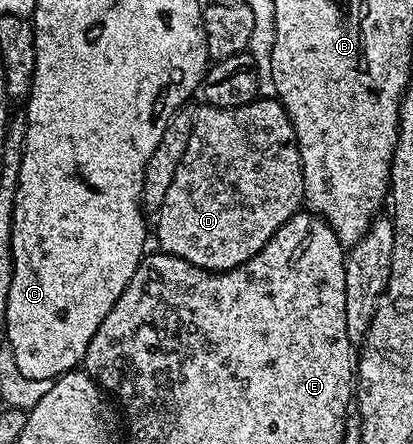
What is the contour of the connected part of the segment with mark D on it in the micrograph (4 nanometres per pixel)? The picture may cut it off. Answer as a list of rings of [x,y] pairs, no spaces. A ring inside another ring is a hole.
[[[259,97],[236,108],[199,106],[199,110],[193,111],[188,149],[180,160],[180,168],[176,168],[176,176],[172,176],[164,204],[156,212],[157,249],[201,270],[221,272],[252,260],[274,233],[303,209],[304,172],[292,120],[277,98]]]

